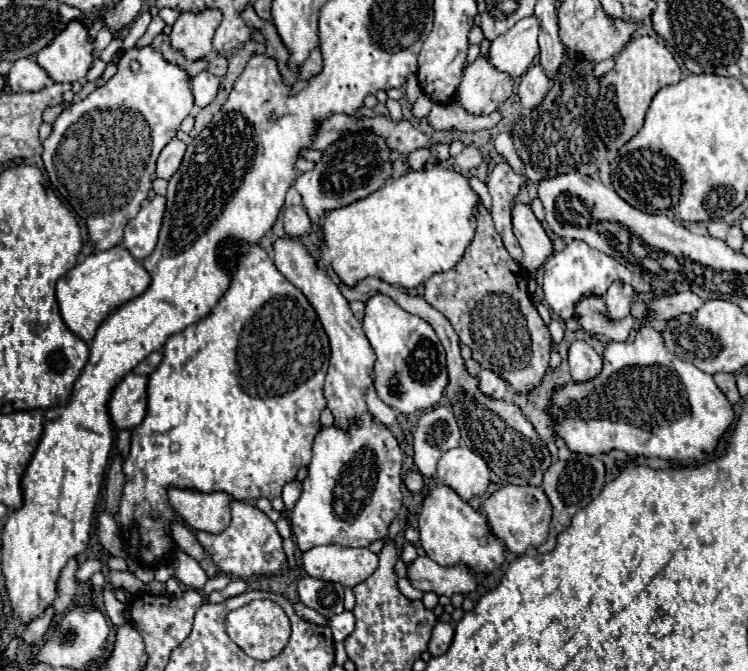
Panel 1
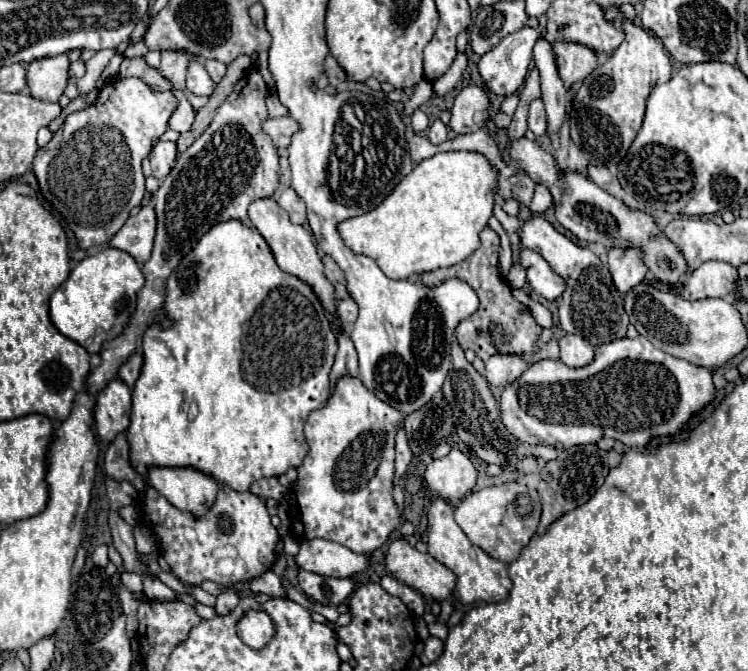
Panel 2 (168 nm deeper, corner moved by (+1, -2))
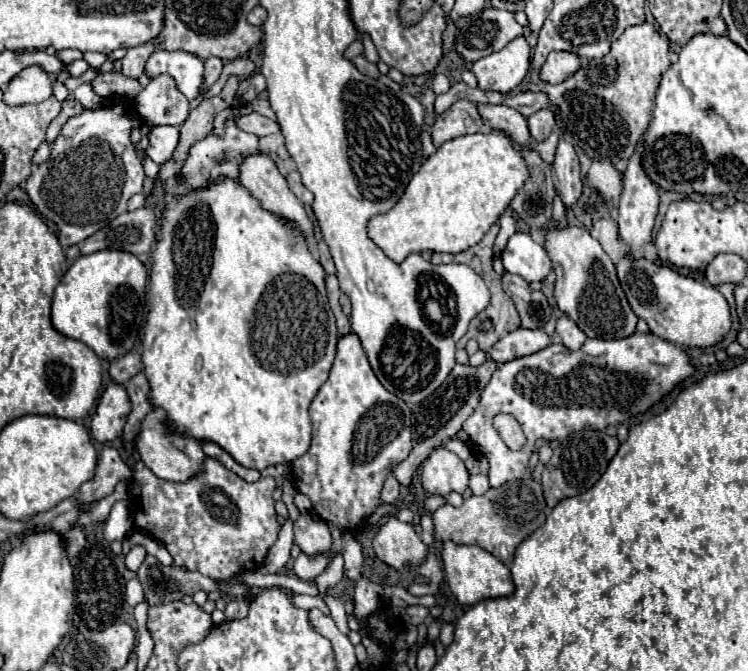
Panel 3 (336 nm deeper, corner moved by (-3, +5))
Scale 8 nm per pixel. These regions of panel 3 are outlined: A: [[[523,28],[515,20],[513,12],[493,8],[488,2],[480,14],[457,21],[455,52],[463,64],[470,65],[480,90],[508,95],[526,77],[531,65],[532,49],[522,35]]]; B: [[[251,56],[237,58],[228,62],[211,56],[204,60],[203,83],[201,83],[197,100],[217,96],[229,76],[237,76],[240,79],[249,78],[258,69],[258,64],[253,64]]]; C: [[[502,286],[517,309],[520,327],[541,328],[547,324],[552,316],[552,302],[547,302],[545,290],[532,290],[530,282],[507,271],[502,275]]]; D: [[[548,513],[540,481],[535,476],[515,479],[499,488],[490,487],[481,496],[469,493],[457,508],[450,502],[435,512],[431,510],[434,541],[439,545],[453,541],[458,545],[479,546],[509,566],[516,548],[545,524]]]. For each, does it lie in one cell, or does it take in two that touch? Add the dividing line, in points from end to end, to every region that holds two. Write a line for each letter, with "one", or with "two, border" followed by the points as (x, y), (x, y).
A: two, border (522, 35), (513, 38), (500, 49), (480, 57), (469, 64)
B: two, border (225, 62), (218, 77), (203, 94), (204, 98)
C: one
D: one

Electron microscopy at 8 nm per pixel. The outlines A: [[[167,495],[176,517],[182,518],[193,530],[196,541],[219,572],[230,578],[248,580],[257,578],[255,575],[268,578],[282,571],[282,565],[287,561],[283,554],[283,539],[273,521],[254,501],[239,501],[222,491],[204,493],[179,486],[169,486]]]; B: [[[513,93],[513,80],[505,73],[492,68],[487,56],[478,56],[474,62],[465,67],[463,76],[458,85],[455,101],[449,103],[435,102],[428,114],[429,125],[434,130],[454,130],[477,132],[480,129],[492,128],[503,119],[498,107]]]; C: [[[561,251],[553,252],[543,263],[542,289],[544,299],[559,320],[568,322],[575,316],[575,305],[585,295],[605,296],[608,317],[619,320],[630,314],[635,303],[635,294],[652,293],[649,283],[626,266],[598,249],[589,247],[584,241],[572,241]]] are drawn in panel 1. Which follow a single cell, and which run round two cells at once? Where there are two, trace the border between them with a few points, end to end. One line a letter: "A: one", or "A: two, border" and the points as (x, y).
A: two, border (231, 498), (229, 500), (230, 519), (226, 528), (217, 533), (193, 530)
B: two, border (455, 101), (473, 115), (488, 114), (497, 110)
C: two, border (635, 293), (626, 281), (614, 280), (607, 287), (605, 295)

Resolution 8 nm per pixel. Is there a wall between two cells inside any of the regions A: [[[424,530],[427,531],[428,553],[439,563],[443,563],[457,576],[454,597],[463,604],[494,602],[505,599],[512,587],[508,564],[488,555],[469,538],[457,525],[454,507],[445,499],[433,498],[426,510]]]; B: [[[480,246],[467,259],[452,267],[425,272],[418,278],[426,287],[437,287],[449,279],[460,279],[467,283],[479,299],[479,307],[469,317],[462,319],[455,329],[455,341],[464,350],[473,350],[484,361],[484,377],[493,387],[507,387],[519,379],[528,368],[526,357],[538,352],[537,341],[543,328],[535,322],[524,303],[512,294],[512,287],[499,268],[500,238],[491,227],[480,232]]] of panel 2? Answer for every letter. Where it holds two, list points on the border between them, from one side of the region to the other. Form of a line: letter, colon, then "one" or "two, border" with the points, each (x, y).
A: one
B: two, border (525, 358), (519, 354), (493, 354), (484, 362)

